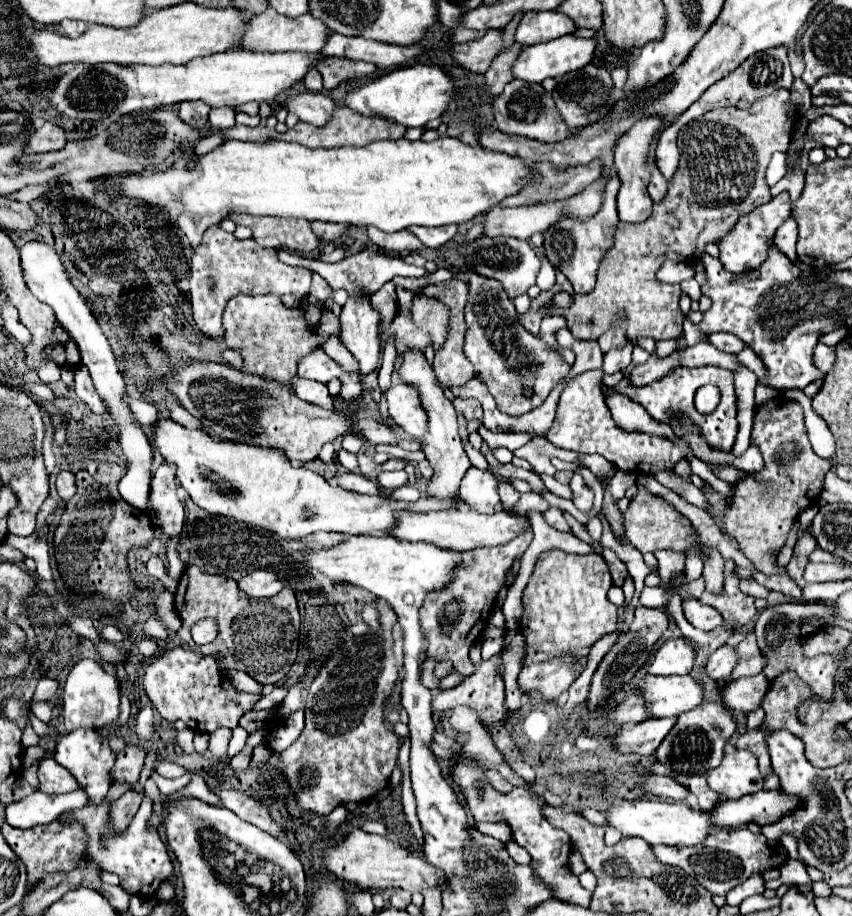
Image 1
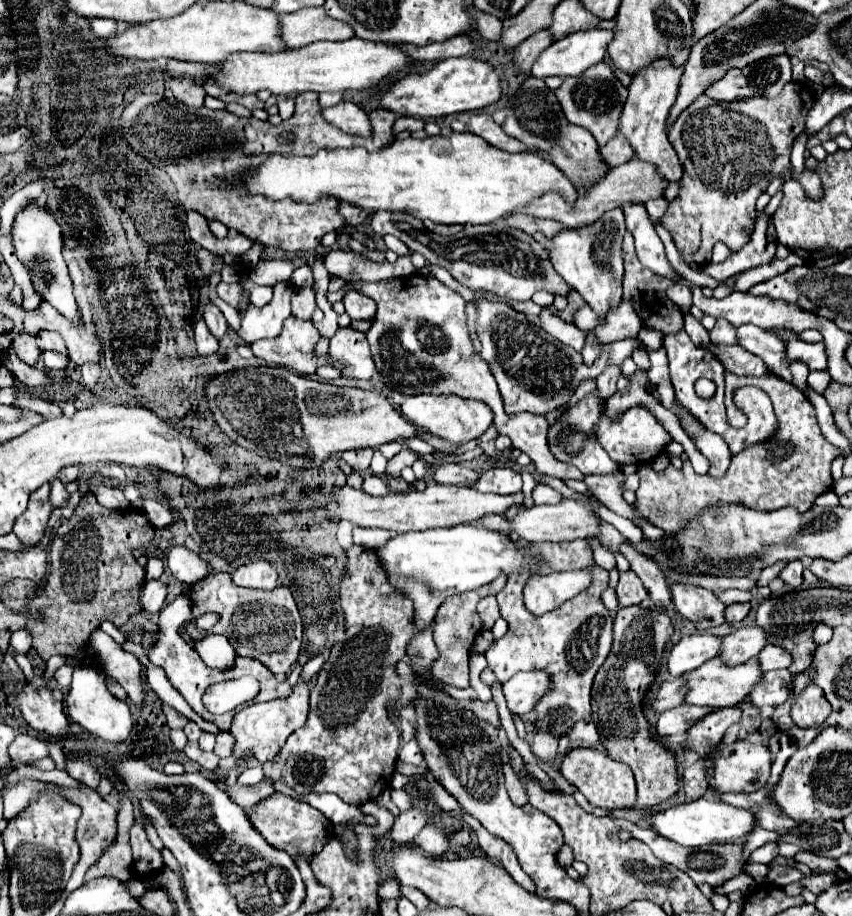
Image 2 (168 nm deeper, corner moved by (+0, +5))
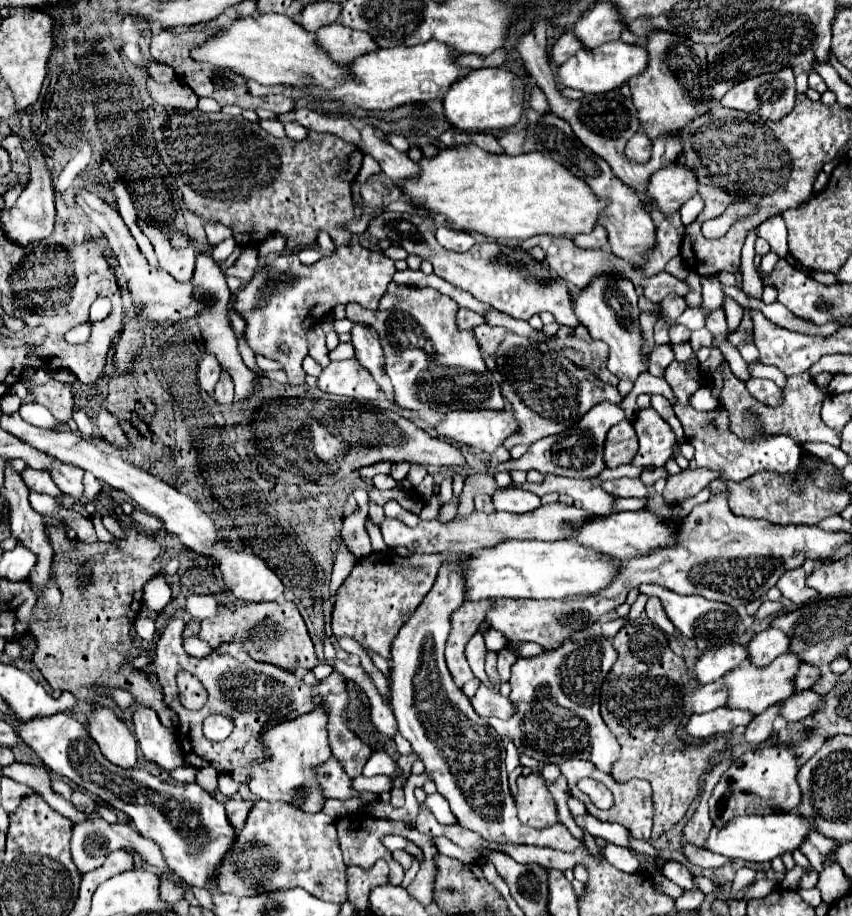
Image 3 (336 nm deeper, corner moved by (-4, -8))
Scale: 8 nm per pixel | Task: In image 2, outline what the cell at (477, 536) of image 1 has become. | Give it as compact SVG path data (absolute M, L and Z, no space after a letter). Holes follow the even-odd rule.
M562 499L562 503L558 505L534 505L530 509L520 509L514 519L506 519L504 515L486 515L486 519L478 519L478 523L472 523L472 525L480 525L490 531L502 531L504 535L516 533L520 539L526 539L526 541L566 541L566 539L584 539L588 535L600 533L596 523L596 513L590 507L582 507L572 499Z

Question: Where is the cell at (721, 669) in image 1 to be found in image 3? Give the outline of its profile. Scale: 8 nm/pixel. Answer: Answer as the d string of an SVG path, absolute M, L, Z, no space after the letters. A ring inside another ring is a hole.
M768 628L750 640L748 644L750 662L770 664L776 656L780 656L782 652L788 652L788 644L790 644L790 638L786 634L782 634L778 628Z

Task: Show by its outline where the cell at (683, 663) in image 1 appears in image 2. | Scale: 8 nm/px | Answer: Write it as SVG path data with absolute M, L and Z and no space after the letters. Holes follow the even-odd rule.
M684 635L668 651L668 671L672 675L684 675L694 667L700 667L720 651L720 637L716 635Z

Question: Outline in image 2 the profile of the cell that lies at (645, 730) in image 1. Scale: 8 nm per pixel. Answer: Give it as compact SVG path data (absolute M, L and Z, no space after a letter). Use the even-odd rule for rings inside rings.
M680 705L676 709L664 711L656 721L656 733L660 737L682 735L696 719L710 713L712 707L696 707L696 705Z

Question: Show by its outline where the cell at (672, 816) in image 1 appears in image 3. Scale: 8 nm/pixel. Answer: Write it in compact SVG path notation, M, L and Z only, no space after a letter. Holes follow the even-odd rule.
M780 812L770 816L738 816L732 818L724 828L712 828L706 842L706 850L744 862L770 862L784 852L794 852L802 846L806 836L816 830L814 820L792 812Z

